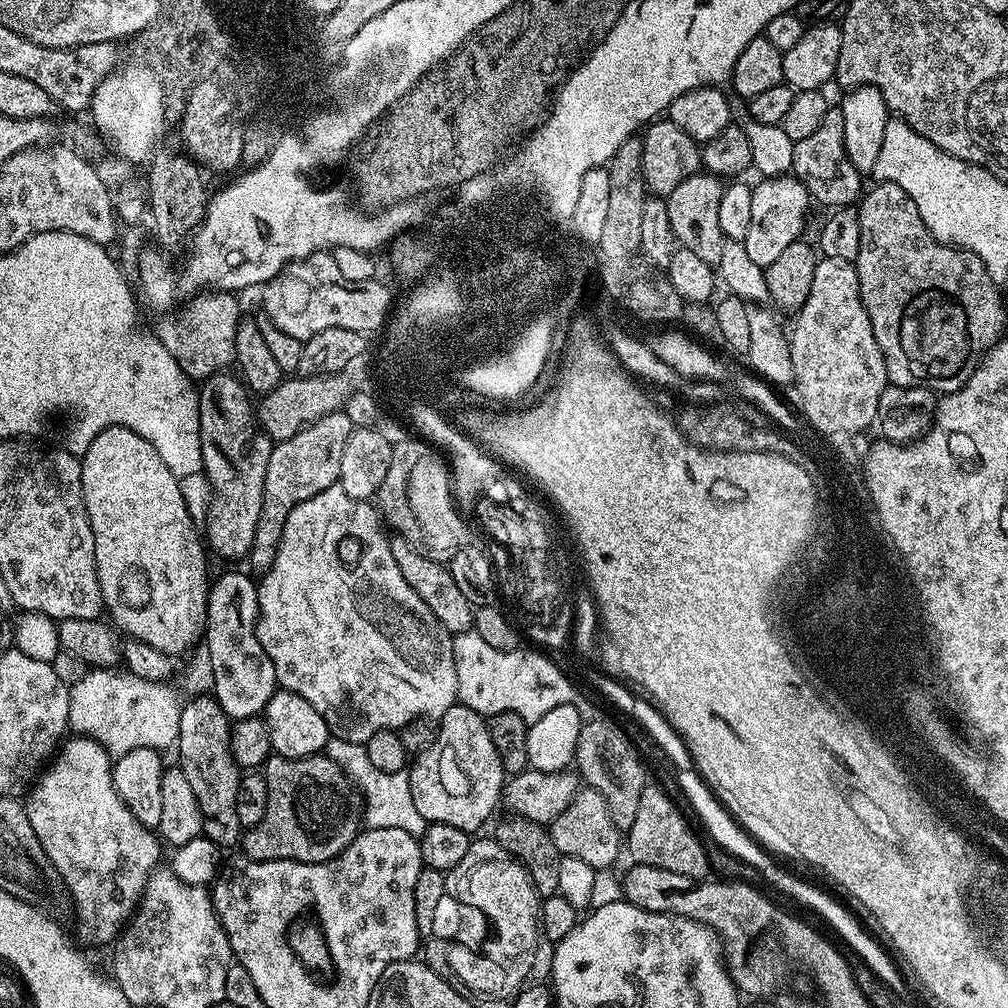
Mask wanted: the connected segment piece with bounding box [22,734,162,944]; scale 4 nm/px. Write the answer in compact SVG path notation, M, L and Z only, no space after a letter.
M76 734L71 738L63 741L64 753L57 755L32 784L22 807L30 818L30 826L34 826L34 834L38 834L38 842L42 842L42 850L46 850L46 858L50 858L72 896L81 934L96 944L104 944L115 941L135 913L150 874L161 863L162 841L153 829L142 826L130 814L126 802L118 798L118 790L112 785L114 760L106 749L88 736Z

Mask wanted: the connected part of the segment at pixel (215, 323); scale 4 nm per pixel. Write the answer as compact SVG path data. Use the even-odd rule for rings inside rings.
M217 291L213 293L213 297L214 306L206 302L201 309L189 303L184 306L184 310L179 309L176 313L163 315L157 328L154 328L154 334L192 380L203 380L223 371L235 361L234 334L242 318L239 297L235 293Z

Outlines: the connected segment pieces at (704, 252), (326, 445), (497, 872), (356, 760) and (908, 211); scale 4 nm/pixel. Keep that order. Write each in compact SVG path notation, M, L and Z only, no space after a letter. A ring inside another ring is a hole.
M698 171L678 182L672 193L666 197L670 230L676 236L676 243L681 249L693 251L702 258L702 262L713 266L719 265L722 258L722 246L726 237L722 234L722 226L718 226L718 206L722 203L725 181L710 172Z
M344 410L326 414L308 424L290 439L277 443L266 466L266 482L262 494L262 514L258 514L258 530L254 530L254 542L246 557L246 564L253 573L263 574L270 570L278 554L278 542L282 542L282 530L286 518L294 506L314 498L340 479L342 452L346 440L354 429Z
M494 838L473 839L462 862L446 873L446 879L447 895L451 899L453 896L468 912L481 912L484 915L484 936L474 937L469 944L429 939L426 962L435 972L447 973L469 993L493 996L496 1000L514 997L529 982L549 979L554 944L540 930L541 897L519 860L512 857Z
M329 739L326 755L348 776L362 797L362 820L369 828L401 828L406 834L419 837L425 830L426 822L414 807L410 794L407 771L387 773L378 770L370 762L365 745ZM361 792L361 793L360 793ZM364 795L364 800L363 796Z
M881 180L871 185L873 188L863 193L858 204L860 225L862 226L862 246L858 250L858 258L854 262L858 274L858 290L862 298L862 306L866 306L866 314L870 318L870 330L874 330L874 338L882 350L882 358L886 362L886 374L889 384L898 386L910 386L911 388L930 388L937 394L947 394L958 391L961 386L974 374L976 365L980 363L984 353L996 345L997 340L1005 335L1004 328L1004 300L1000 297L1001 289L990 278L982 258L978 254L970 254L961 248L955 248L952 244L943 244L926 230L926 222L918 214L918 206L914 206L914 198L902 190L894 182Z

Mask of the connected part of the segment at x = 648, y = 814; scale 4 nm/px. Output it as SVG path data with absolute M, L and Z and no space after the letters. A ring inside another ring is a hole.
M656 782L645 783L642 799L638 802L638 814L634 814L634 826L626 830L626 852L635 863L658 866L662 870L674 870L674 874L686 874L691 880L703 880L710 869L706 850L696 836L695 827L680 813L677 801L664 792Z

